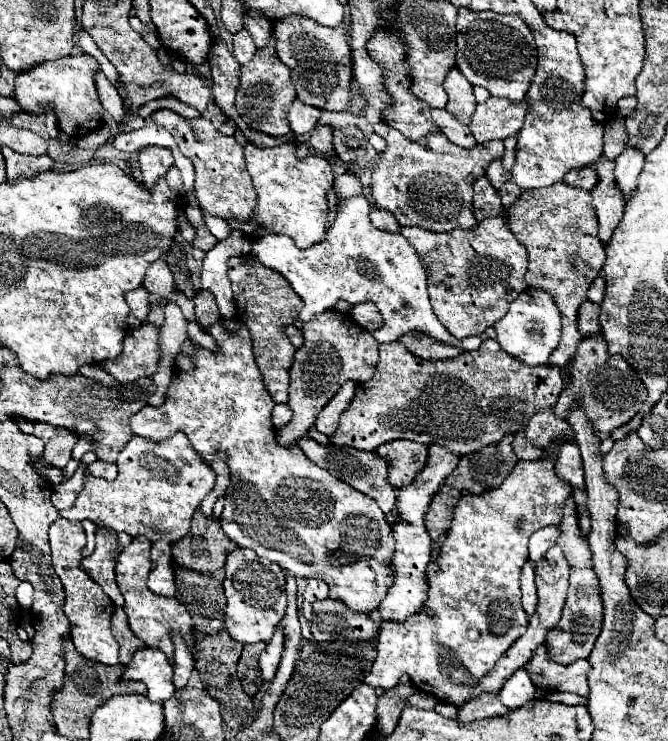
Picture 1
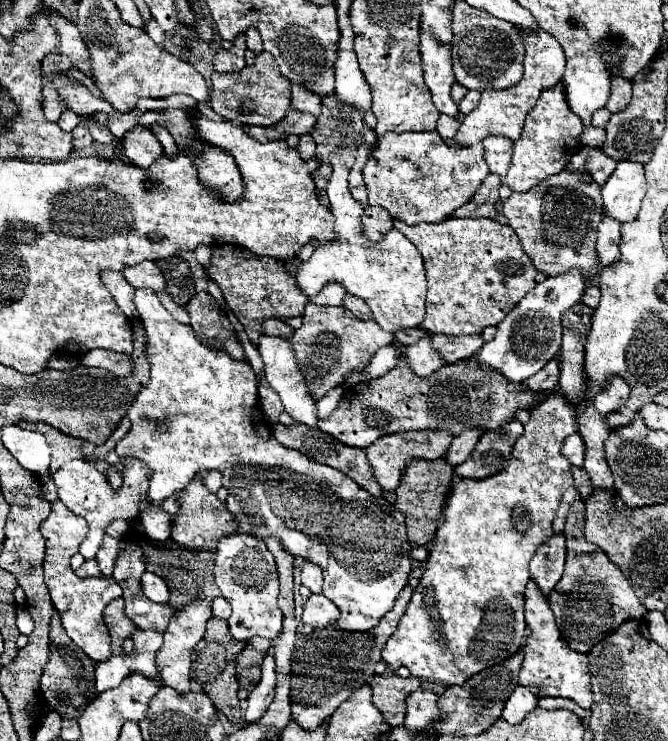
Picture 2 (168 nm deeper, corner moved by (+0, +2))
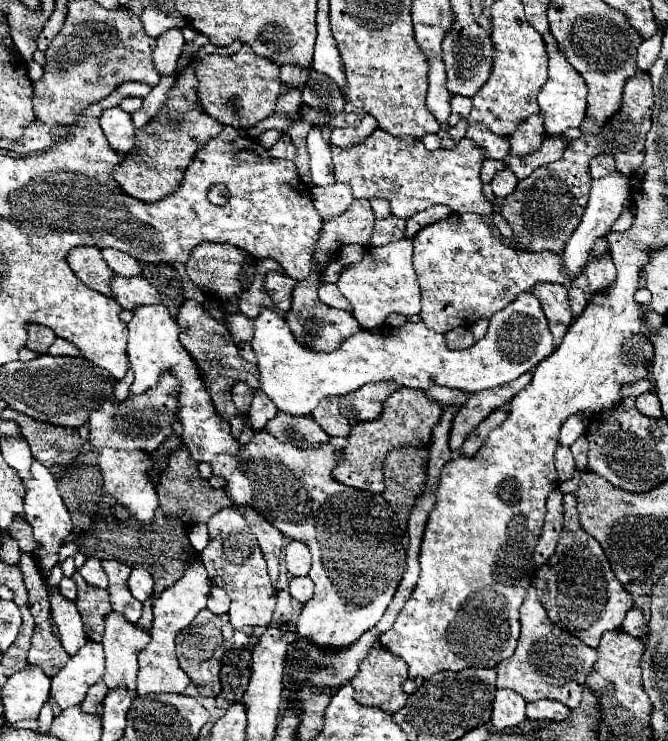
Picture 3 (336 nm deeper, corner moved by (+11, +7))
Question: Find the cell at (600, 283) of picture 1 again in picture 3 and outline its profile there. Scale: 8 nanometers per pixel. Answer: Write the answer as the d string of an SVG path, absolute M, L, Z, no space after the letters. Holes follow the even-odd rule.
M570 287L570 289L568 289L568 297L570 297L570 309L572 309L574 317L578 317L578 315L584 311L586 303L588 303L588 301L586 301L586 295L584 295L582 289Z

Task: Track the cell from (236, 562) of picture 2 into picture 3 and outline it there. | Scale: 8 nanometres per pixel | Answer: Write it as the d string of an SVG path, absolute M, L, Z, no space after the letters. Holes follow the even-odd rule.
M236 507L222 509L220 513L210 517L208 531L210 531L210 543L200 553L200 557L208 569L212 583L222 587L232 599L228 611L232 627L242 629L246 625L250 627L270 625L276 607L276 589L268 577L264 555L260 553L258 541L256 537L252 537L252 531L244 521L244 515Z

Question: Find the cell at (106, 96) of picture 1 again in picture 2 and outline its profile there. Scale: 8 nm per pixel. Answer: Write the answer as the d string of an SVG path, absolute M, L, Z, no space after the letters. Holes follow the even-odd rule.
M51 12L49 14L53 26L57 28L57 34L59 34L59 44L61 44L61 52L65 56L71 58L73 66L79 68L83 74L91 76L91 60L89 60L89 50L77 30L77 26L69 20L65 20L63 16L59 16L57 12Z

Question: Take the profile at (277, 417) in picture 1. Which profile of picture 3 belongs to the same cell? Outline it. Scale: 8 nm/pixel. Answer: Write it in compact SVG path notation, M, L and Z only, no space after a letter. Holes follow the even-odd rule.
M262 389L254 391L254 399L248 411L248 419L250 419L250 427L254 431L262 431L264 425L278 413L276 405L268 399L268 395Z

